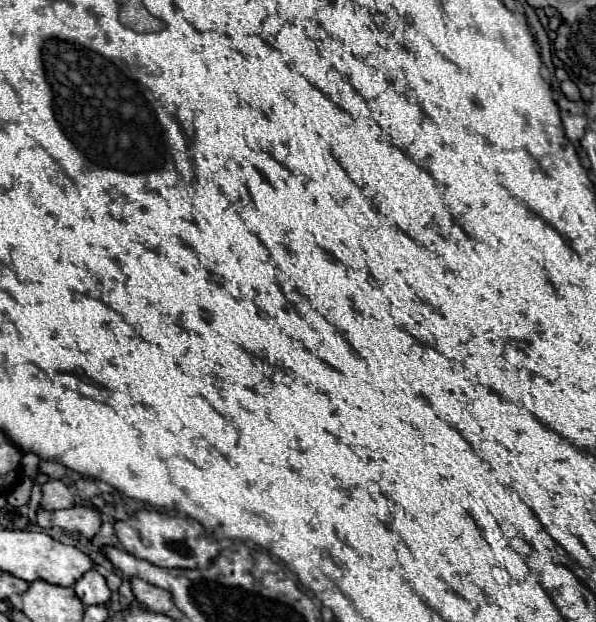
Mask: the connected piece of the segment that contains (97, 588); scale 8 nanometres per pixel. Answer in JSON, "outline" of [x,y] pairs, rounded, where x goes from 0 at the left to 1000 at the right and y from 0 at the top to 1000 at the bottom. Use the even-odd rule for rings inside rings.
{"outline":[[[158,910],[154,916],[148,916],[124,942],[131,961],[151,974],[151,971],[178,971],[185,965],[185,945],[178,942],[174,926],[168,923],[168,916]]]}

